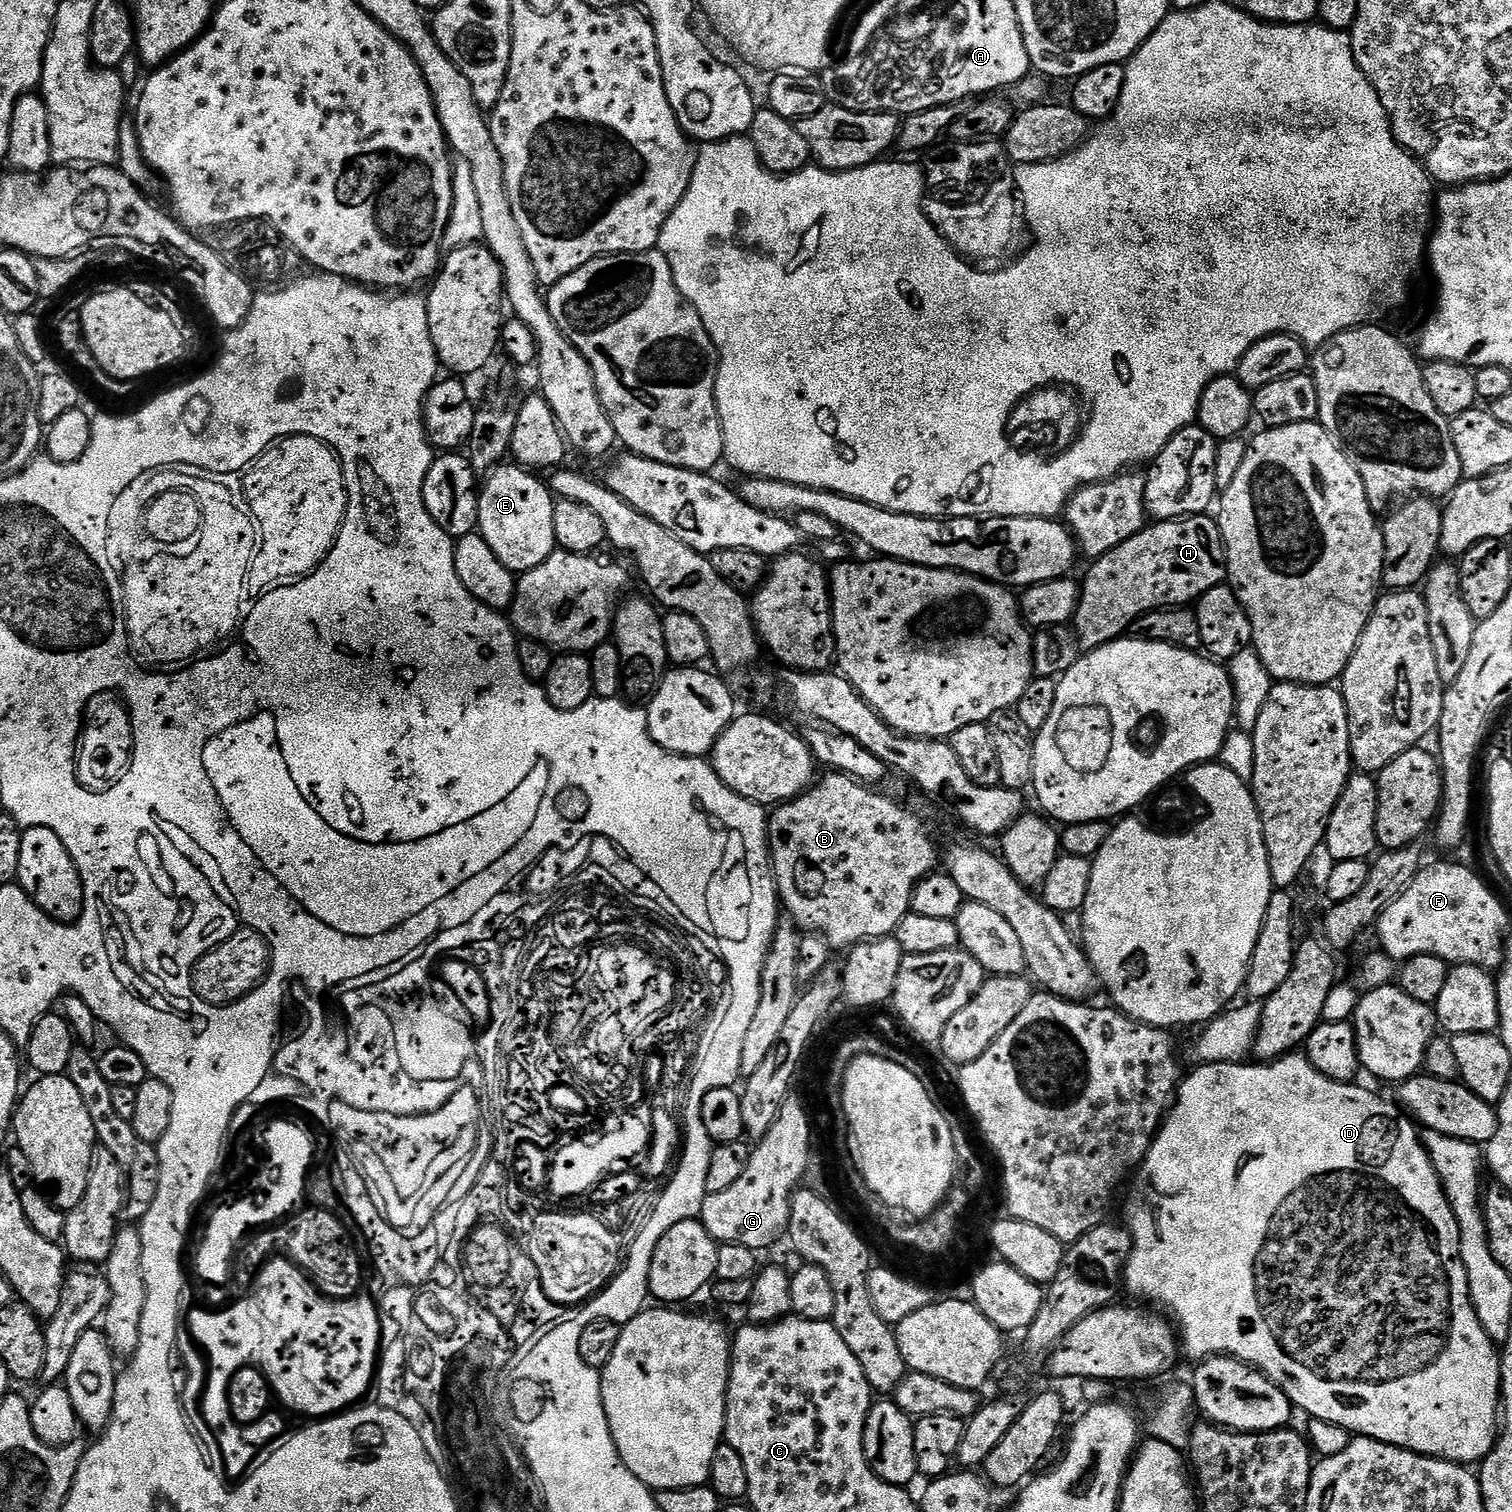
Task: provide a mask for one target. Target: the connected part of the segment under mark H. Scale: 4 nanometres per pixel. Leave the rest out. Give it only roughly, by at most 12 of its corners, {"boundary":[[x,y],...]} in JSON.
{"boundary":[[1211,515],[1149,523],[1082,580],[1081,649],[1225,583]]}

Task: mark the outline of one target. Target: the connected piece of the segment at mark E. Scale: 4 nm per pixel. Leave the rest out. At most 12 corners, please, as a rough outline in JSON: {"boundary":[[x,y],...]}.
{"boundary":[[505,462],[480,488],[479,535],[513,574],[557,551],[547,483]]}

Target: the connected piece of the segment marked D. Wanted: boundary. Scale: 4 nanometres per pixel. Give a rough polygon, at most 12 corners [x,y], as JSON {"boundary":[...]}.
{"boundary":[[1181,1079],[1123,1287],[1192,1362],[1479,1465],[1500,1358],[1417,1125]]}

